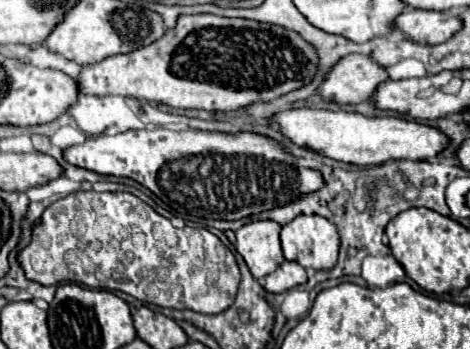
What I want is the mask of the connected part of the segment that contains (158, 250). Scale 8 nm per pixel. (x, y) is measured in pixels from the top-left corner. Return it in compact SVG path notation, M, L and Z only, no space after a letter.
M78 191L58 199L44 211L34 229L32 243L20 253L20 263L26 277L42 285L82 283L94 289L124 291L158 307L192 309L206 315L226 311L234 303L240 283L240 269L234 253L214 233L192 227L178 229L132 193Z

